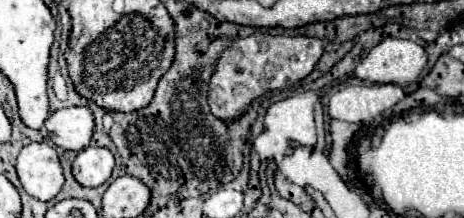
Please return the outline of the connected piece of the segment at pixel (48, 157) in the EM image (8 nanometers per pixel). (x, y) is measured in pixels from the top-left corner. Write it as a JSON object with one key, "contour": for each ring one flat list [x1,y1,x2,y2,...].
{"contour":[[27,144,17,156,17,176,25,192,41,202,53,200,63,184,63,166,53,146,49,144]]}

